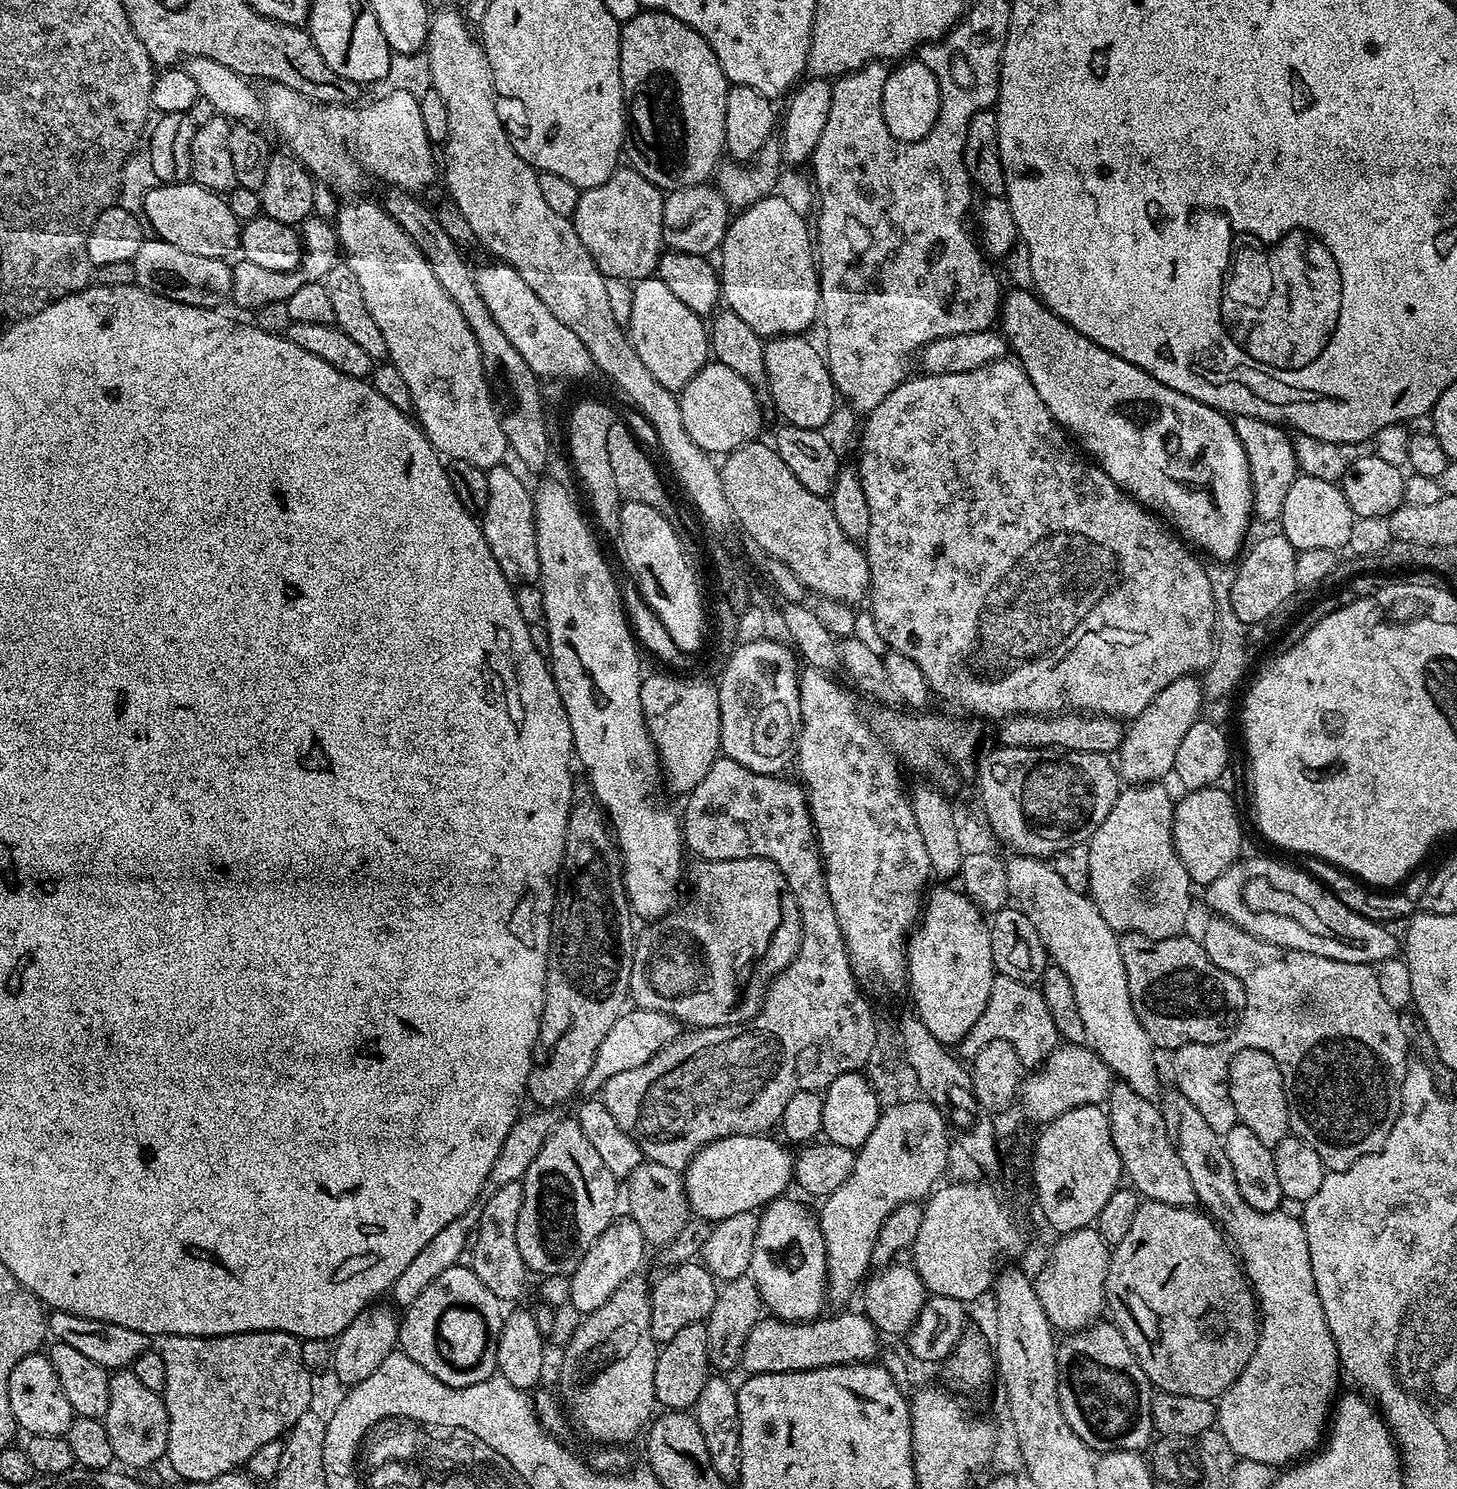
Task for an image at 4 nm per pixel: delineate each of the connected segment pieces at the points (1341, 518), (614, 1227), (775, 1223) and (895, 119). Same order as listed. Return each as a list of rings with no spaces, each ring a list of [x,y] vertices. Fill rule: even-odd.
[[[1297,475],[1296,481],[1286,490],[1286,502],[1282,502],[1282,514],[1278,521],[1282,535],[1299,550],[1340,550],[1350,538],[1354,521],[1350,502],[1342,494],[1339,484],[1322,482],[1318,478]]]
[[[617,1218],[586,1250],[586,1258],[578,1262],[578,1266],[572,1271],[568,1282],[567,1303],[572,1304],[582,1314],[587,1314],[598,1310],[598,1306],[606,1306],[610,1294],[626,1282],[626,1278],[637,1275],[641,1271],[640,1263],[644,1260],[644,1248],[646,1241],[642,1230],[639,1229],[638,1222],[631,1218]]]
[[[771,1200],[759,1213],[750,1275],[775,1319],[811,1322],[826,1305],[826,1242],[815,1211],[796,1200]]]
[[[919,58],[897,63],[889,71],[886,86],[882,86],[882,118],[886,122],[886,130],[890,130],[895,140],[909,144],[930,134],[939,113],[940,78],[937,69]]]

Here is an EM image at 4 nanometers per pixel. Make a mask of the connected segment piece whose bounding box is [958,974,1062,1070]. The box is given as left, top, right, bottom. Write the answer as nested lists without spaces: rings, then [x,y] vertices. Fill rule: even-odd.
[[[993,975],[990,986],[990,998],[986,1002],[986,1010],[982,1010],[982,1018],[974,1022],[970,1034],[962,1038],[958,1045],[961,1057],[971,1058],[986,1046],[986,1042],[1010,1042],[1018,1054],[1021,1065],[1032,1070],[1044,1063],[1044,1059],[1061,1043],[1062,1037],[1056,1029],[1056,1020],[1052,1017],[1052,1008],[1048,1000],[1032,984],[1023,984],[1009,976]]]

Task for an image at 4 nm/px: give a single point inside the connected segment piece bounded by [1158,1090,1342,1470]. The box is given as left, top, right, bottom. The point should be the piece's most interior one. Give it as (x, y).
(1276, 1412)

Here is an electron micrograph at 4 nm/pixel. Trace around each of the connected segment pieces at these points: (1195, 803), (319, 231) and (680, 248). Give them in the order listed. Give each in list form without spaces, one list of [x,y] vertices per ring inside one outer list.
[[[1221,786],[1194,788],[1183,793],[1184,797],[1174,804],[1172,819],[1172,837],[1178,858],[1182,858],[1182,866],[1186,866],[1186,874],[1193,885],[1207,886],[1215,882],[1231,864],[1241,859],[1240,847],[1244,844],[1244,828],[1240,825],[1240,812],[1236,809],[1236,800]]]
[[[313,214],[302,225],[302,251],[300,265],[289,272],[266,270],[262,266],[254,266],[254,262],[240,258],[232,264],[232,294],[231,303],[240,308],[255,310],[266,306],[270,302],[288,303],[288,299],[295,294],[301,286],[323,281],[330,270],[338,263],[341,255],[340,238],[331,219],[323,220],[319,214]]]
[[[705,182],[698,186],[668,192],[662,206],[664,244],[671,251],[711,257],[724,241],[730,223],[730,209],[719,188]]]

